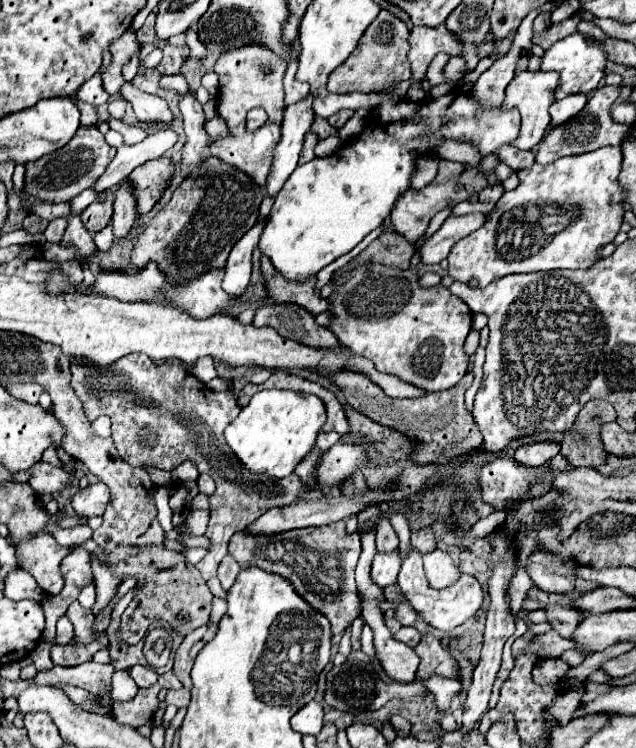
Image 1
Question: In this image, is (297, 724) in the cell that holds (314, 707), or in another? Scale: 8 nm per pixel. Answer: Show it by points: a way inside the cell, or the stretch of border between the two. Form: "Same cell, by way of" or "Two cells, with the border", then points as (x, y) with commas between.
Same cell, by way of (304, 714)

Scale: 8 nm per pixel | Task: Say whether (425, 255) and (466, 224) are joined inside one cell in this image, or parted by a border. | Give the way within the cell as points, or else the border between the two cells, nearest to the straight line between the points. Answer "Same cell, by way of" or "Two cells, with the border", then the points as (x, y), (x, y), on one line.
Same cell, by way of (428, 251), (439, 237)

